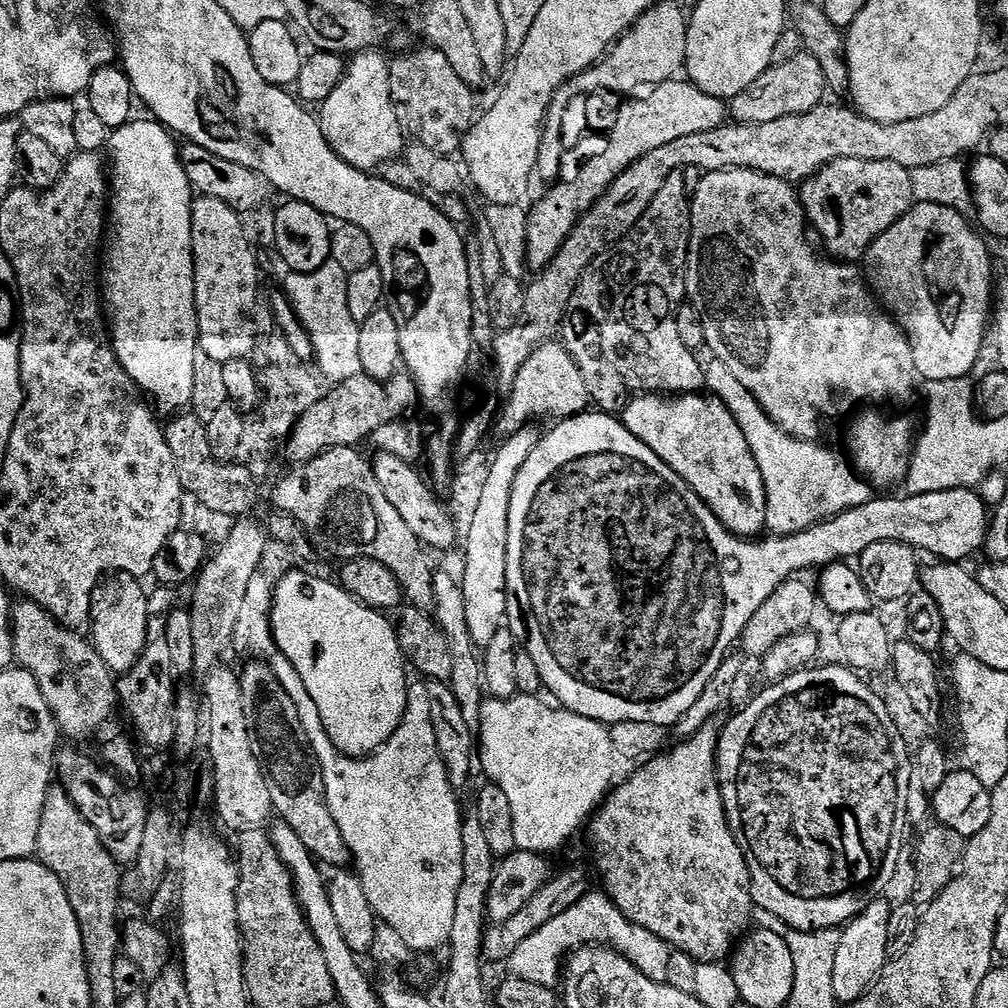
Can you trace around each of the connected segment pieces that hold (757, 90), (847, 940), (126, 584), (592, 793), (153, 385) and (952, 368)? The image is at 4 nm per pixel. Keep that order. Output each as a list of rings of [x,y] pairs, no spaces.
[[[802,51],[773,63],[758,78],[758,82],[754,82],[749,88],[742,90],[742,94],[733,98],[730,102],[730,116],[738,124],[778,122],[778,118],[806,114],[820,107],[825,103],[827,92],[828,83],[822,74],[822,66],[818,66],[818,58]]]
[[[881,898],[872,901],[871,904],[866,906],[864,912],[860,912],[853,920],[849,920],[847,924],[843,925],[840,932],[838,954],[834,954],[834,994],[841,1005],[851,1006],[855,1000],[868,993],[868,989],[875,984],[880,972],[890,959],[888,955],[888,939],[890,938],[890,914],[893,905],[891,903],[887,904],[886,900]]]
[[[117,572],[109,575],[92,596],[90,639],[102,662],[114,674],[129,672],[148,646],[149,593],[140,584],[143,583],[129,572]]]
[[[519,694],[512,696],[509,700],[485,699],[481,706],[481,726],[478,731],[478,764],[479,767],[480,764],[484,767],[484,772],[488,775],[487,779],[496,785],[499,795],[503,799],[504,796],[508,799],[508,808],[512,811],[512,840],[516,843],[513,845],[522,852],[553,854],[552,852],[558,851],[580,827],[583,829],[586,821],[595,813],[597,807],[603,805],[610,789],[613,787],[614,781],[617,779],[615,776],[618,757],[612,745],[611,731],[601,724],[599,720],[591,720],[585,716],[579,716],[568,711],[567,708],[553,706],[551,703],[549,703],[550,705],[543,704],[541,700],[539,695],[523,696]]]
[[[132,118],[127,124],[115,129],[111,133],[111,139],[106,147],[108,152],[112,151],[112,160],[110,156],[110,240],[112,236],[113,244],[109,252],[107,249],[106,255],[102,260],[102,288],[106,293],[106,308],[110,313],[112,349],[115,350],[117,358],[120,359],[120,364],[126,370],[126,374],[130,374],[130,378],[140,387],[141,392],[154,401],[155,407],[161,413],[176,414],[191,405],[188,403],[191,402],[192,395],[196,392],[196,356],[198,357],[200,331],[196,321],[194,258],[192,257],[194,189],[180,161],[180,148],[178,147],[177,137],[169,132],[159,120],[155,118],[147,119],[138,120],[138,118]]]
[[[917,203],[866,253],[867,279],[879,303],[907,336],[914,350],[917,377],[924,382],[968,376],[980,360],[984,331],[990,328],[994,264],[992,268],[985,237],[968,225],[968,219],[954,208]]]

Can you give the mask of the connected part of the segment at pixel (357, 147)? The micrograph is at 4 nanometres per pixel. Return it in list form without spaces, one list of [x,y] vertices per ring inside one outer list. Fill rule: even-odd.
[[[373,50],[353,55],[337,89],[318,108],[326,142],[347,164],[369,174],[399,161],[406,152],[406,133],[398,122],[390,90],[390,60],[384,54]]]

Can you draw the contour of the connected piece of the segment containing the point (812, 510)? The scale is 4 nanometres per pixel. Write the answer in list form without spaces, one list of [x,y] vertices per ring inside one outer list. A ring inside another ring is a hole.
[[[713,359],[706,368],[706,388],[715,399],[732,411],[750,450],[756,453],[758,468],[762,470],[762,480],[766,486],[767,531],[772,536],[793,536],[805,532],[821,518],[839,516],[851,508],[866,506],[874,499],[874,489],[859,472],[855,471],[843,455],[827,460],[816,456],[817,445],[811,440],[795,440],[785,434],[760,408],[760,404],[730,374],[730,366]]]

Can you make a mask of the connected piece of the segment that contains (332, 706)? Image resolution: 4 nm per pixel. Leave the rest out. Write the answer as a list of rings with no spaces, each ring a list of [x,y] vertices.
[[[308,570],[288,572],[280,580],[275,581],[274,584],[272,594],[272,631],[276,637],[279,655],[283,659],[288,660],[294,666],[294,670],[298,670],[302,682],[306,682],[306,690],[310,694],[310,698],[314,698],[314,706],[318,706],[318,718],[322,718],[322,726],[326,730],[330,742],[334,742],[334,746],[343,756],[363,758],[372,755],[373,752],[377,752],[392,737],[394,730],[398,730],[408,705],[410,677],[404,673],[404,668],[406,669],[404,651],[401,650],[400,640],[396,637],[396,624],[393,621],[388,621],[387,618],[389,617],[383,611],[368,608],[358,597],[352,596],[345,588],[341,587],[335,579],[322,581],[319,578],[312,577]]]

